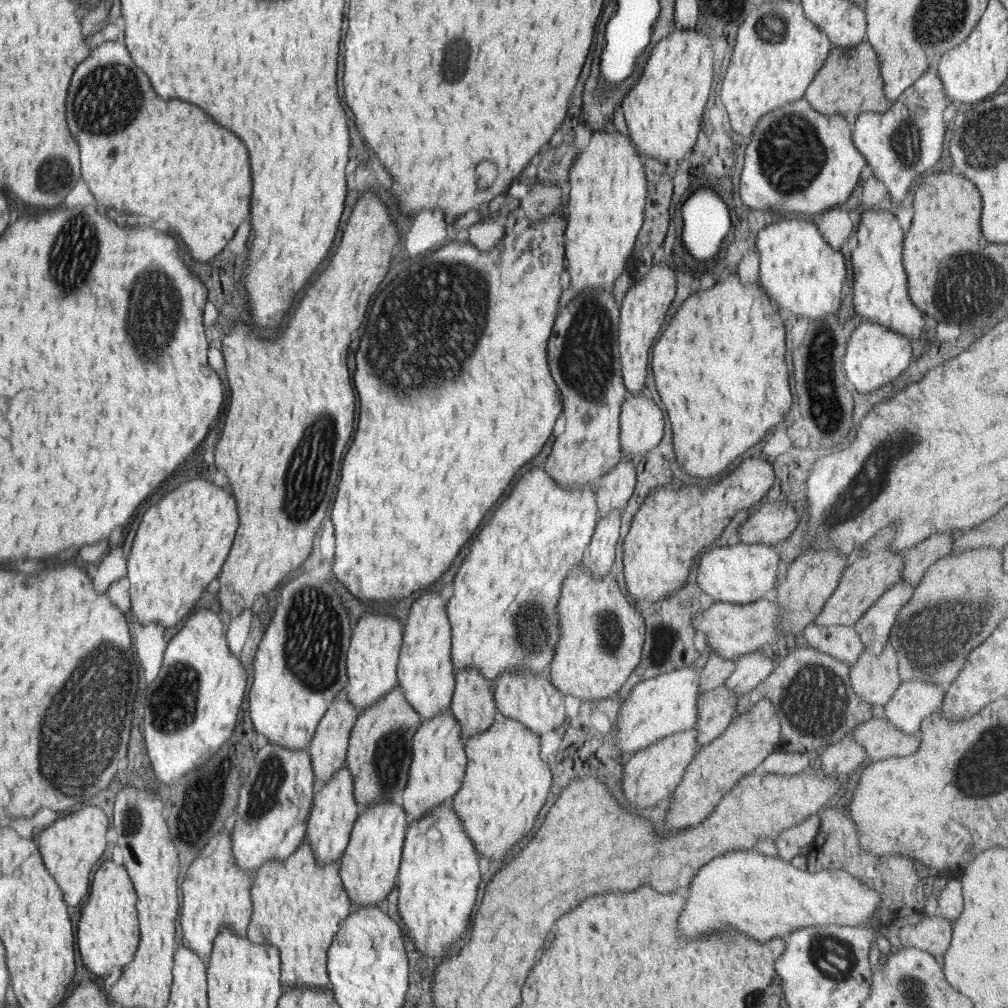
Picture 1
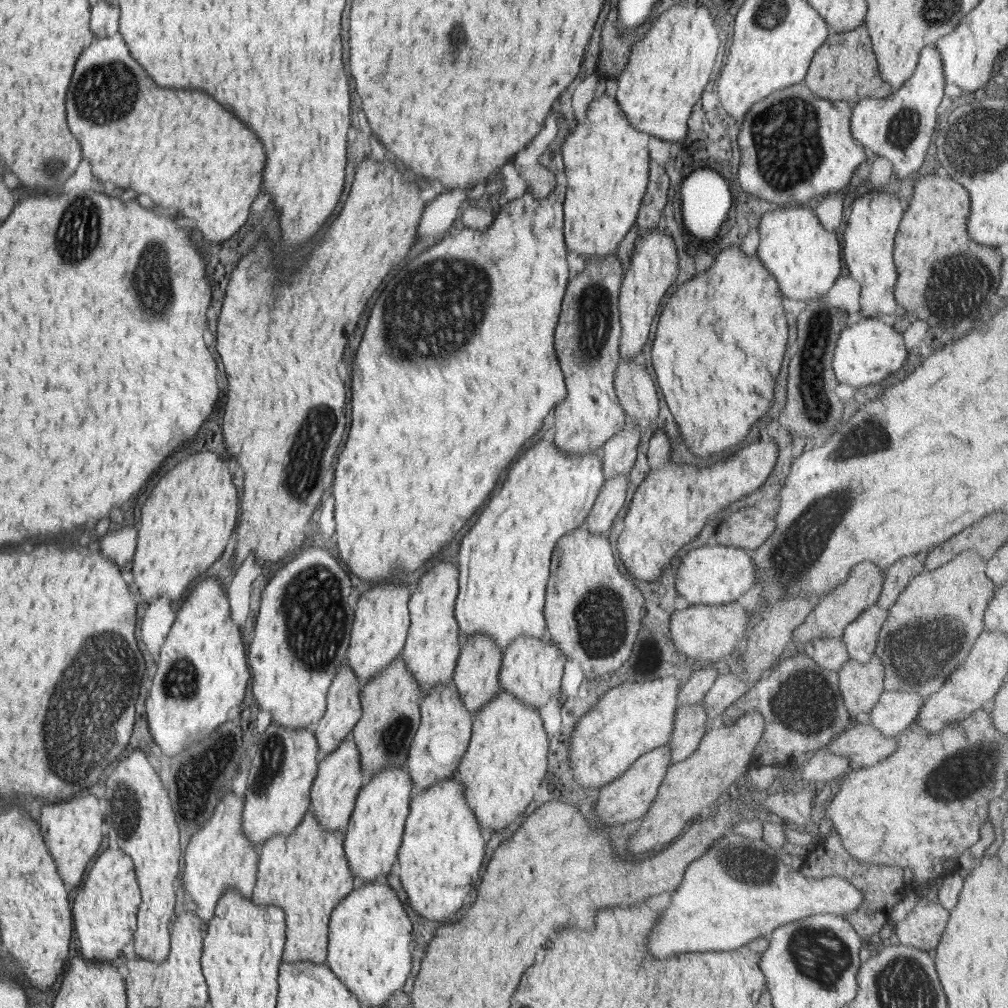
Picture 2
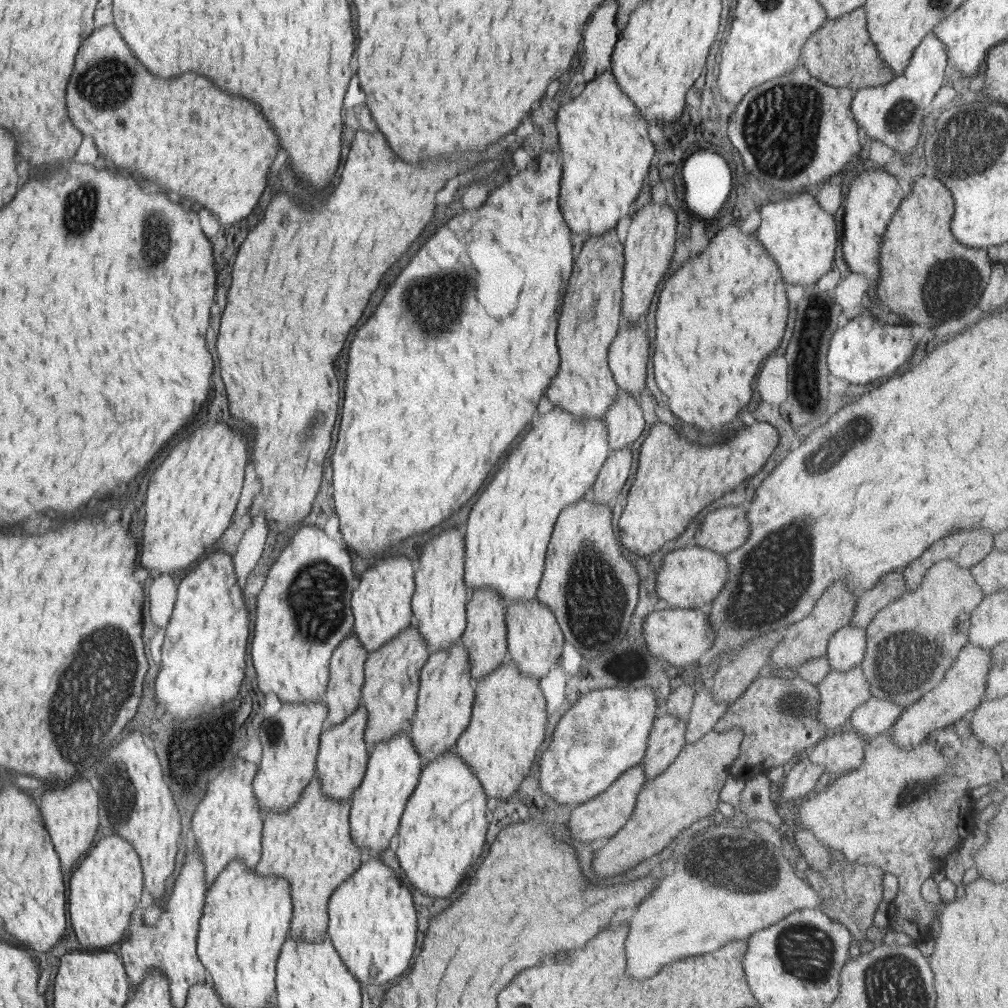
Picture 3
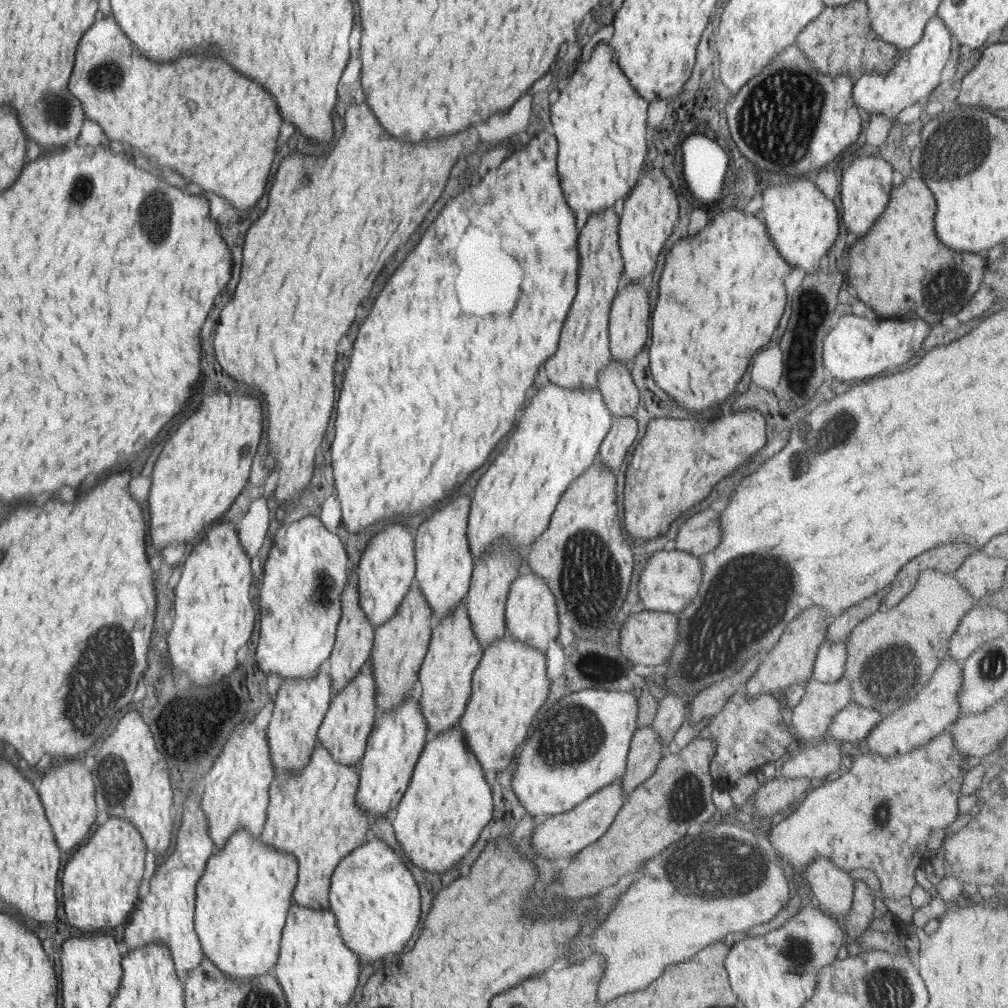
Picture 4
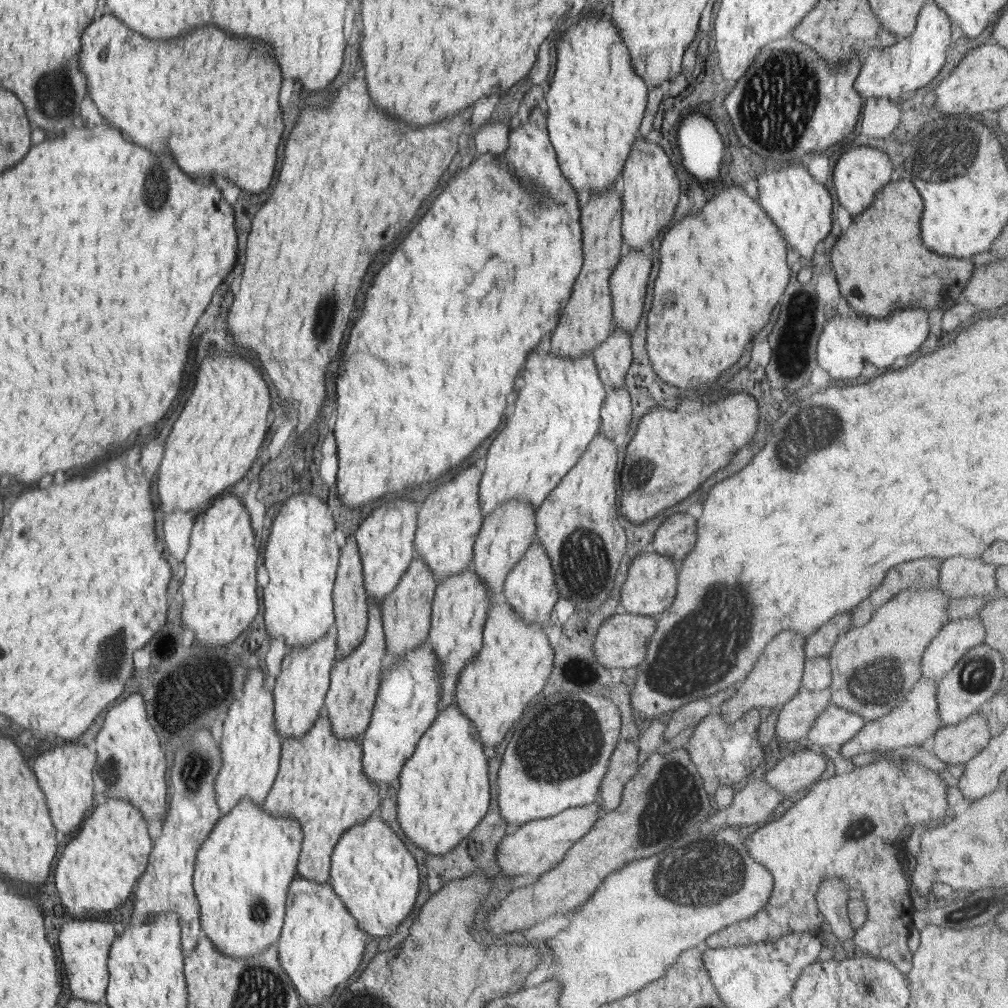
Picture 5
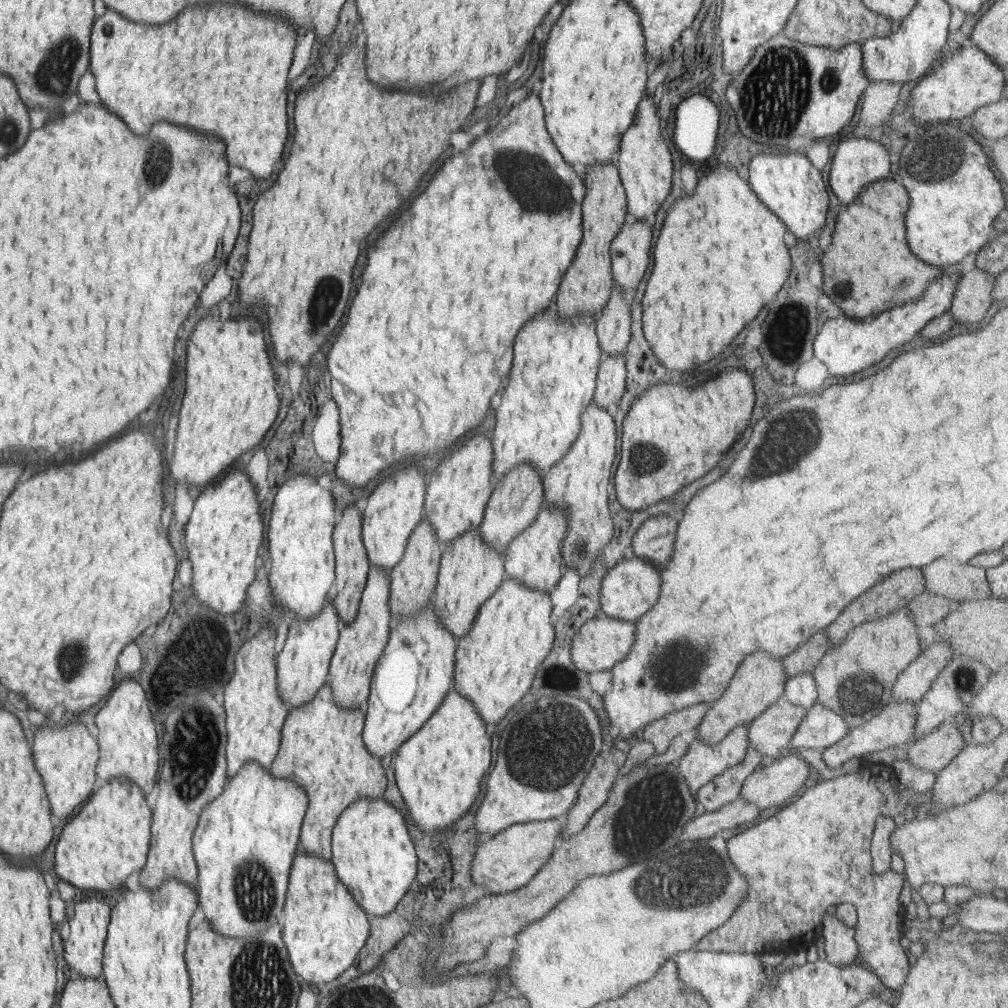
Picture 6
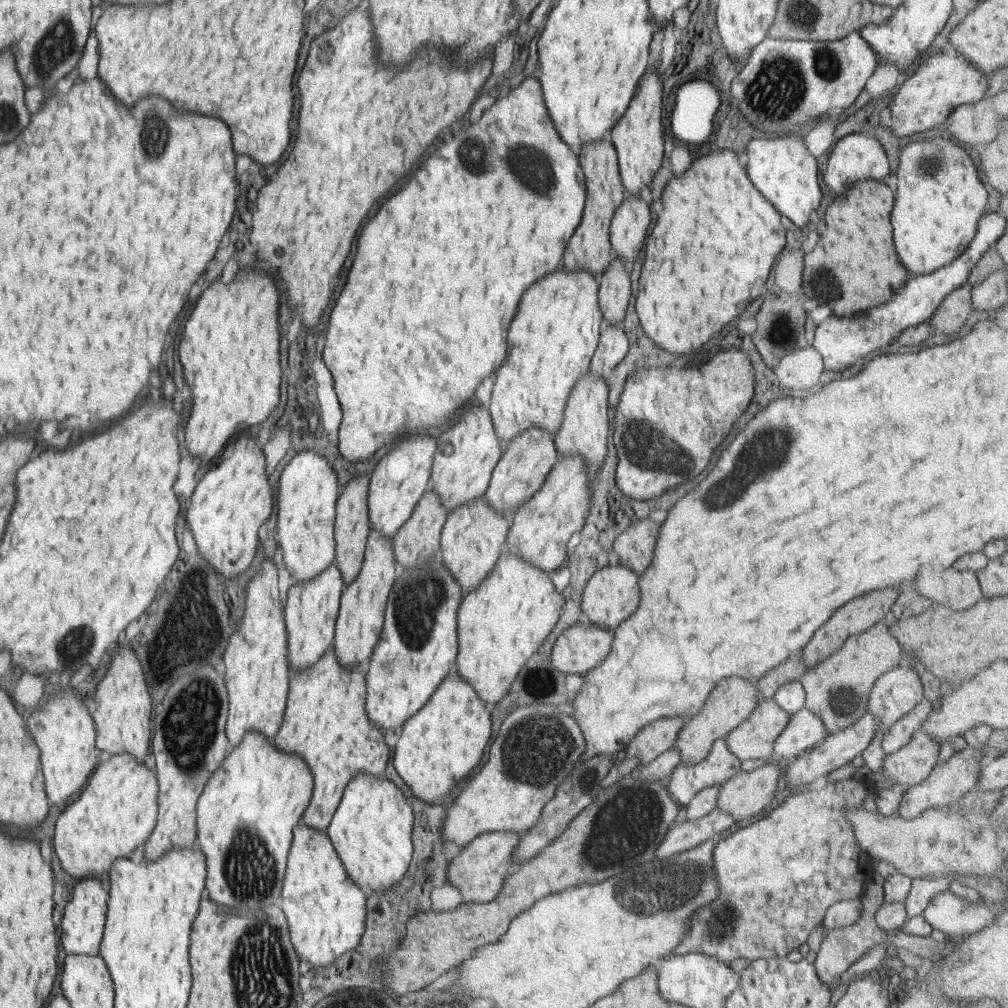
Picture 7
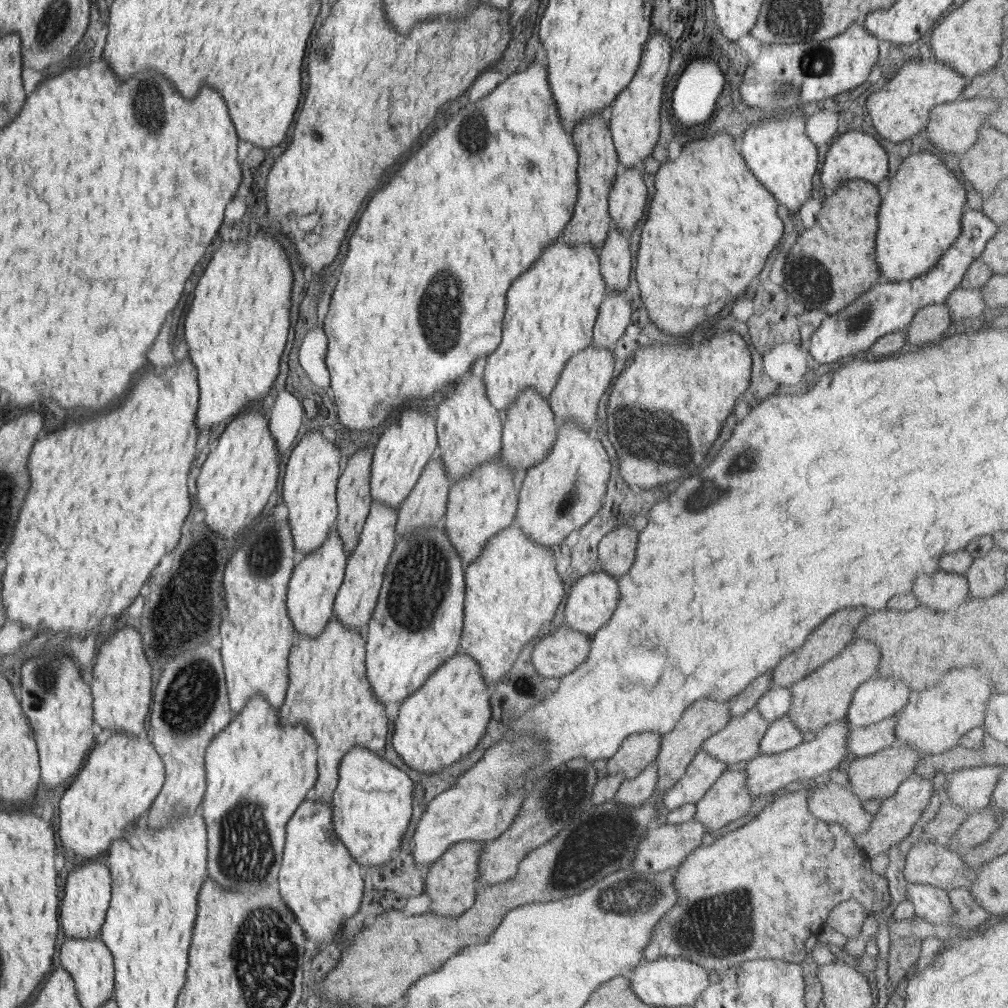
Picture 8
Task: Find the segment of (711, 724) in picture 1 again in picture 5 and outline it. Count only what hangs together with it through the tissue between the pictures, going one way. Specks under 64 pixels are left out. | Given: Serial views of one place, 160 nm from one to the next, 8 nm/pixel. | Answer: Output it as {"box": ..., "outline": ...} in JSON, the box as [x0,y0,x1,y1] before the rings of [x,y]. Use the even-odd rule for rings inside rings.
{"box":[599,739,640,814],"outline":[[[622,739],[617,743],[608,765],[608,773],[602,779],[601,790],[599,790],[601,814],[614,810],[621,803],[623,788],[636,775],[640,766],[636,762],[638,753],[639,746],[634,742]]]}

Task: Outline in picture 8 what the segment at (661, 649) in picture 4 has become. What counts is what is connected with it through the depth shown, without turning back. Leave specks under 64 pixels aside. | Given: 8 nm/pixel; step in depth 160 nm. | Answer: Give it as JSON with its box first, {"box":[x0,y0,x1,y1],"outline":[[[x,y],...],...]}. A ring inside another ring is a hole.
{"box":[532,627,593,677],"outline":[[[570,627],[560,628],[543,637],[532,652],[536,674],[562,677],[574,672],[590,654],[593,636]]]}

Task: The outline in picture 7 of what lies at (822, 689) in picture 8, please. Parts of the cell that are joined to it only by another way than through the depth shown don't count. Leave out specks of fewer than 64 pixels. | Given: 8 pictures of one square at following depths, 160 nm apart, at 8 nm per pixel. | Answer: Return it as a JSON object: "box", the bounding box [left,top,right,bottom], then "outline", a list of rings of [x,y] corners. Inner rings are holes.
{"box":[800,622,904,734],"outline":[[[885,622],[876,623],[864,632],[852,635],[828,658],[800,678],[806,691],[804,707],[822,720],[830,734],[846,729],[865,714],[866,702],[875,682],[886,671],[904,664],[902,647],[888,631]]]}

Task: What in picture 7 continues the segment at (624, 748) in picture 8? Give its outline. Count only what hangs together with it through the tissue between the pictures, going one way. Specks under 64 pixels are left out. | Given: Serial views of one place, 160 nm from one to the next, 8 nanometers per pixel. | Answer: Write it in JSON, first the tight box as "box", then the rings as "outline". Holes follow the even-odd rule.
{"box":[626,716,685,765],"outline":[[[674,716],[648,724],[632,738],[626,748],[626,758],[637,756],[641,759],[641,765],[653,762],[659,754],[674,746],[676,735],[680,733],[685,722],[685,718]]]}

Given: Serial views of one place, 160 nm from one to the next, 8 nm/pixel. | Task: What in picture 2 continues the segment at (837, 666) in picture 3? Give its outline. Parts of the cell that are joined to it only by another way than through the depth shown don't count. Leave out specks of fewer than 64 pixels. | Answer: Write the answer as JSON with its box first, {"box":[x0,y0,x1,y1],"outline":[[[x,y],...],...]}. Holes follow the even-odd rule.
{"box":[842,604,889,663],"outline":[[[874,604],[862,611],[861,615],[845,628],[842,638],[850,659],[865,663],[873,657],[879,632],[889,617],[888,613],[888,609]]]}

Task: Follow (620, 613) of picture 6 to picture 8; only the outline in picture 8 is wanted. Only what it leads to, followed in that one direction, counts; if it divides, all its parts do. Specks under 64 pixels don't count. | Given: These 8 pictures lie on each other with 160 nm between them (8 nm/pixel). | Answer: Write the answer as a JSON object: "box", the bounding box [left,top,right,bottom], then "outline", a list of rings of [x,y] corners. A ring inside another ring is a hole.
{"box":[565,571,618,636],"outline":[[[606,571],[588,573],[572,585],[565,609],[568,627],[593,636],[618,608],[618,577]]]}

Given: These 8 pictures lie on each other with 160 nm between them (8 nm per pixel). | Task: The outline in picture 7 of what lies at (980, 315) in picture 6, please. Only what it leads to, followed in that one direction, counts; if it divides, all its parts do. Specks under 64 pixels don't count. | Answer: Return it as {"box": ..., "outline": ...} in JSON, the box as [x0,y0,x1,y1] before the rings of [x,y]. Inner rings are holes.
{"box":[928,282,975,338],"outline":[[[966,282],[939,304],[928,320],[933,332],[943,332],[952,338],[962,329],[970,314],[975,312],[972,302],[973,287],[973,284]]]}

